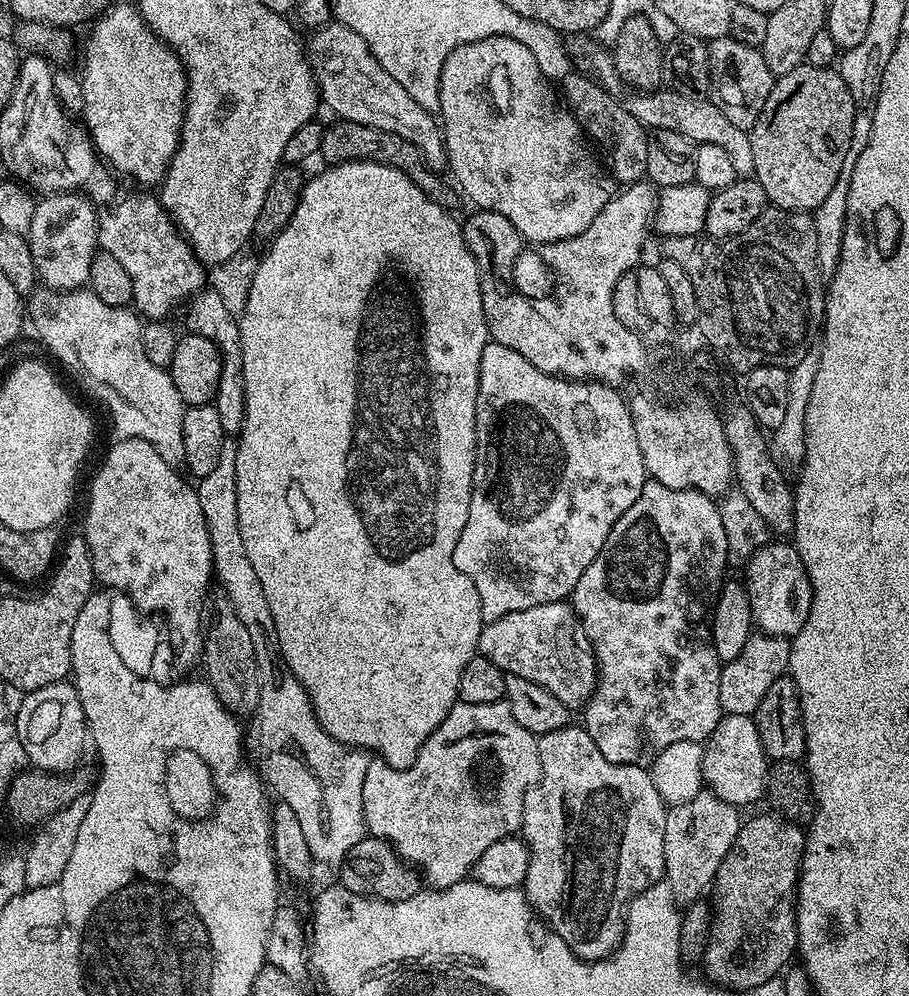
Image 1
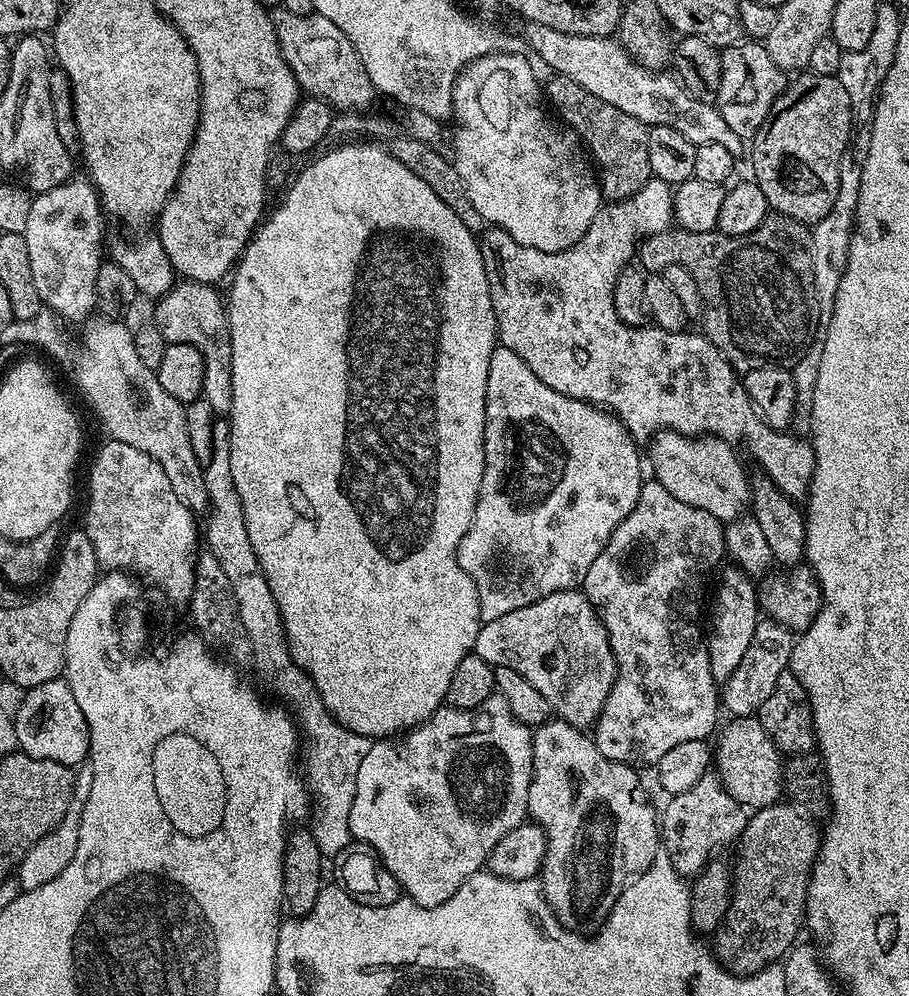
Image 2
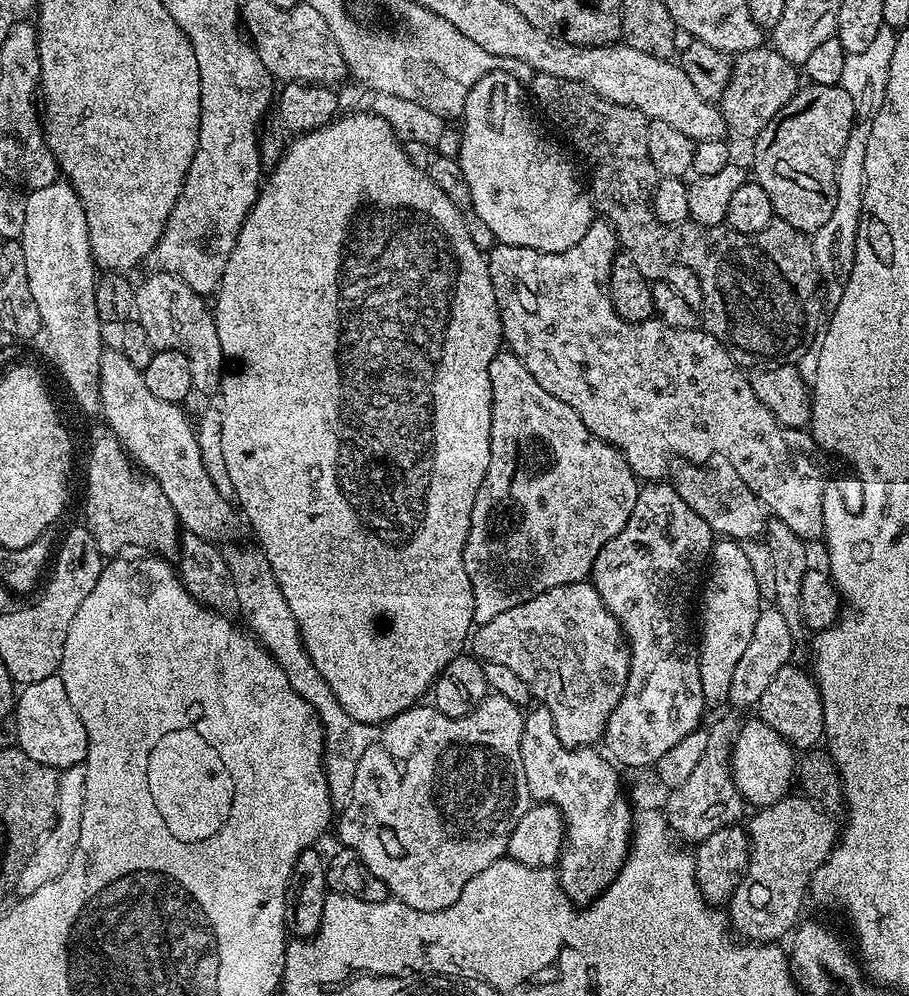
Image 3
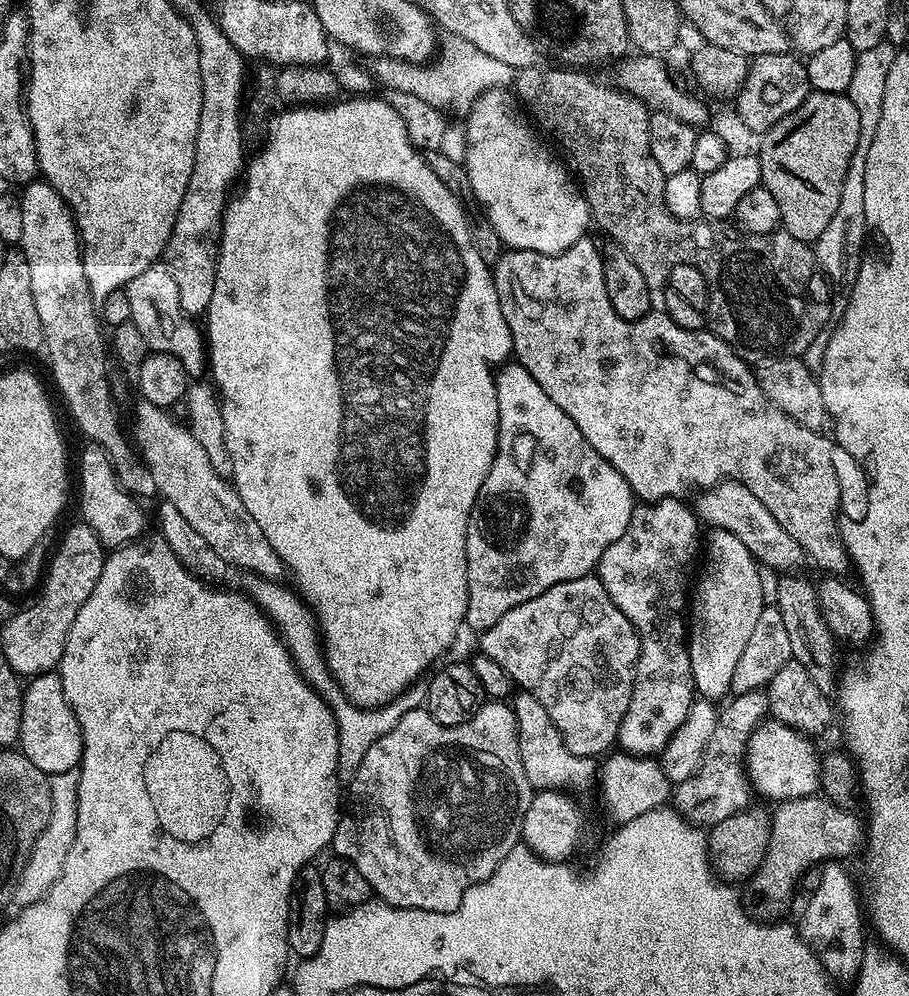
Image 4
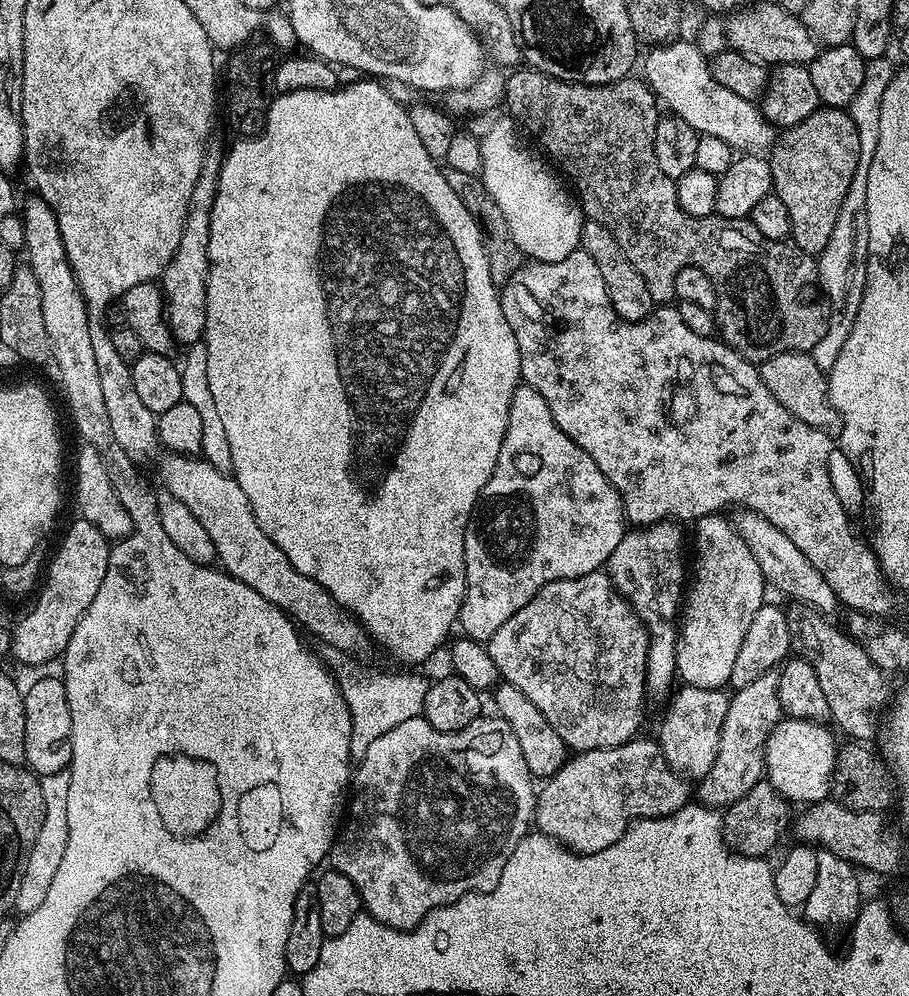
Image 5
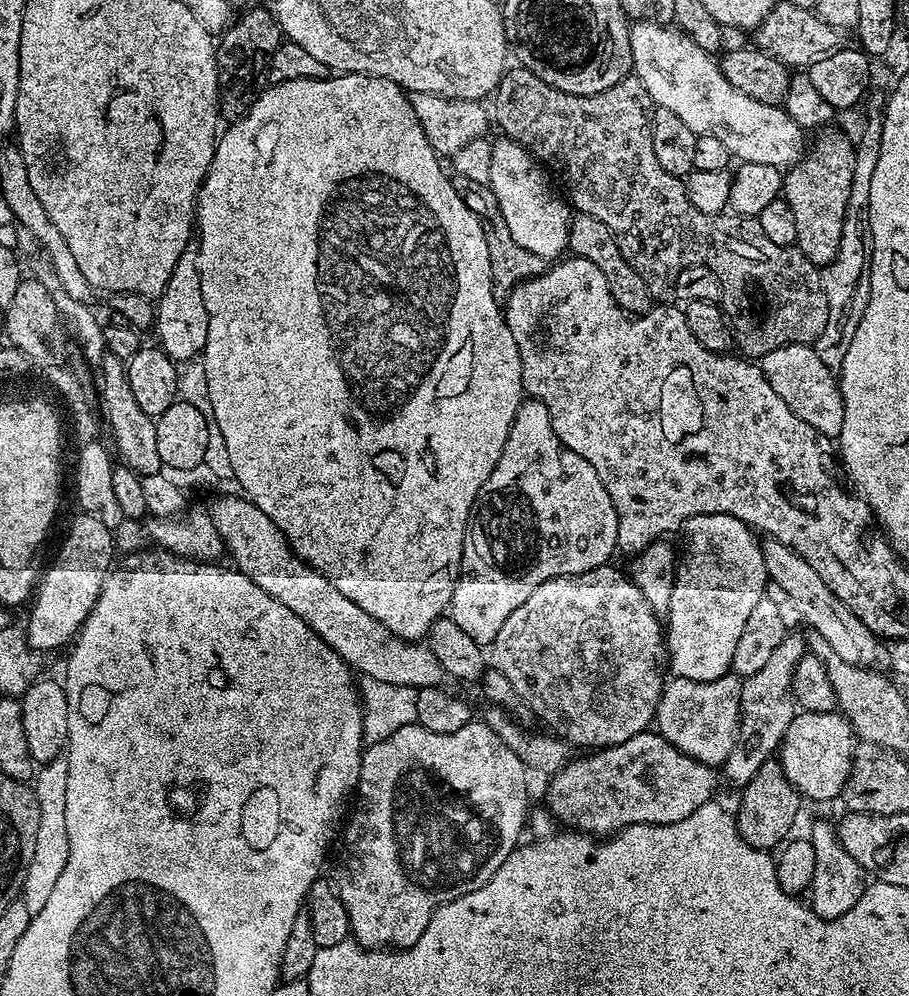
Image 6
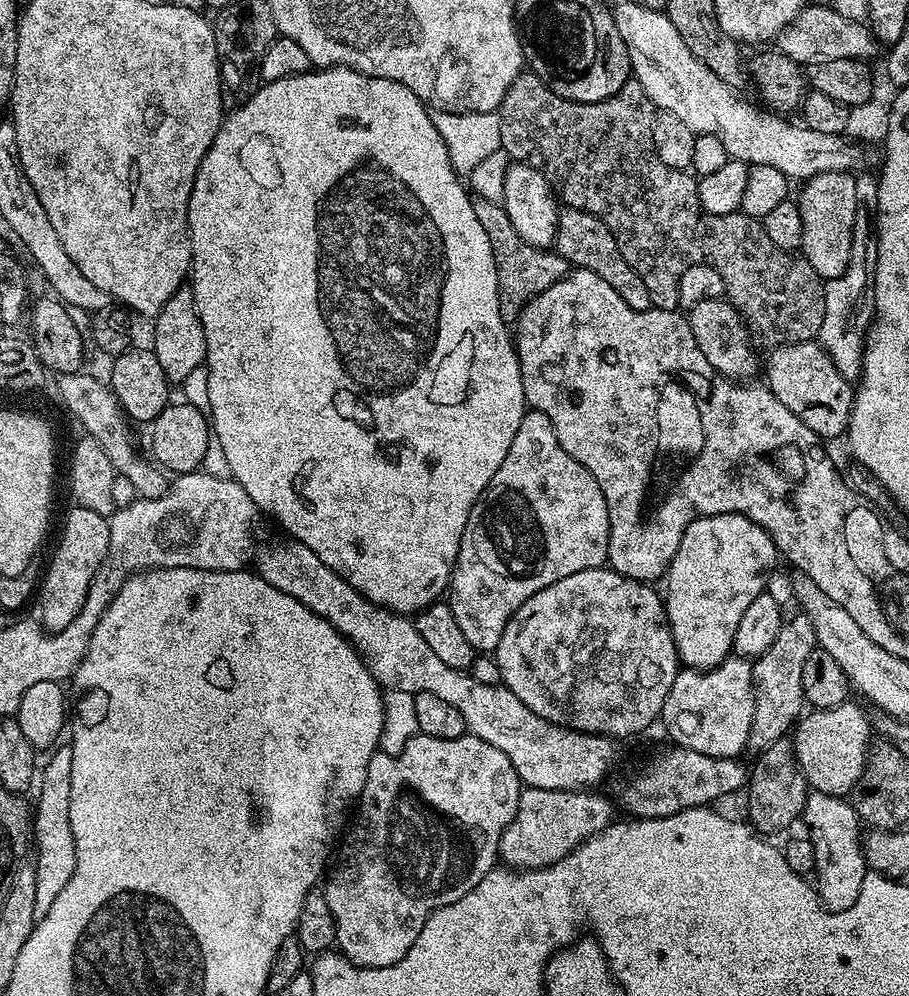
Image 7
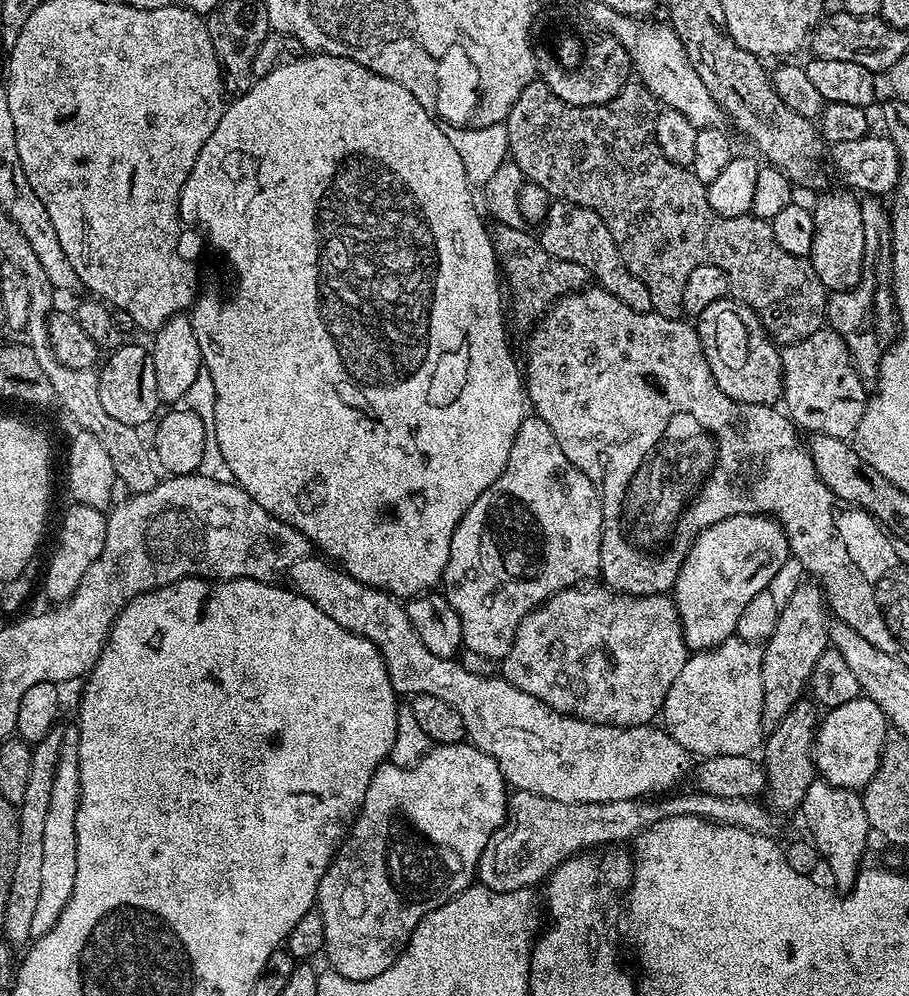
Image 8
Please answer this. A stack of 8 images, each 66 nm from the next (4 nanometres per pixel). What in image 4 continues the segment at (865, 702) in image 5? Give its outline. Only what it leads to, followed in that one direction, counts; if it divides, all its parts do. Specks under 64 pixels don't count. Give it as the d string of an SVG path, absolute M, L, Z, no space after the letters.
M784 574L778 582L775 607L782 614L782 622L786 625L786 634L790 634L790 650L792 659L806 666L810 678L818 685L818 690L829 694L835 693L838 688L838 671L836 672L836 644L837 637L831 630L820 613L818 592L808 580L796 576L800 574Z

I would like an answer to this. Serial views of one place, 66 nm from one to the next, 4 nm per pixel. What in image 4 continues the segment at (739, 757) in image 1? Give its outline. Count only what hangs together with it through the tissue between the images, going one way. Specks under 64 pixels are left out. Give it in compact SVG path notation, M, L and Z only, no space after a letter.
M765 718L750 734L744 755L746 779L751 791L771 802L817 795L820 786L820 756L811 739L782 722Z

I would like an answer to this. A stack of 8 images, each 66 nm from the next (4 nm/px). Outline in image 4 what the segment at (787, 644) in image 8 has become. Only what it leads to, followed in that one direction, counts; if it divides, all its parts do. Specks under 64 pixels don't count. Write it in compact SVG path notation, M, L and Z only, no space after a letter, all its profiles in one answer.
M763 691L747 692L741 696L732 696L723 707L717 711L714 734L710 734L710 742L706 742L698 770L674 788L674 807L692 824L717 824L722 822L722 818L730 818L735 812L744 811L750 804L750 785L746 779L744 755L750 734L754 734L754 730L769 715L768 697Z

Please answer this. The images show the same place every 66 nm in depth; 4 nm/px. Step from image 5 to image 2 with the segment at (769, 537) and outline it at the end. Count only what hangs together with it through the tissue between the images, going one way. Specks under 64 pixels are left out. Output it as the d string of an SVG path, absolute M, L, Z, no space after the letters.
M665 430L652 437L650 447L652 449L646 452L646 456L647 459L648 456L652 459L651 475L659 484L666 486L666 490L670 490L670 494L674 494L678 502L706 510L706 514L714 514L714 518L721 522L736 520L745 515L750 504L750 476L749 473L744 473L744 468L736 457L737 449L733 445L716 436L684 436L681 432Z

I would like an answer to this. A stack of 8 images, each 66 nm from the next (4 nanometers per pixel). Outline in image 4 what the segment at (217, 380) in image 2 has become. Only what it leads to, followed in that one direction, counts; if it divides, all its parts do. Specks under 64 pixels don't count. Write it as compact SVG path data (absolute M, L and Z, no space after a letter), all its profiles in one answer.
M157 262L147 267L125 285L124 291L130 305L130 322L138 328L149 351L177 357L190 378L201 377L198 375L206 370L206 340L201 327L199 330L197 323L181 310L178 286L167 265Z

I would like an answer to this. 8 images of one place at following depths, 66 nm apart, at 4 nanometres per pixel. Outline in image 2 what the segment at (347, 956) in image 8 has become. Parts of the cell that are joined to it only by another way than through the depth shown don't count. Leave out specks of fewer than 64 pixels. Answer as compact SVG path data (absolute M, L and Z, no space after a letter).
M493 694L477 708L453 708L441 706L429 720L423 720L403 737L400 748L392 738L380 738L372 743L366 758L362 758L362 766L358 766L358 786L354 786L354 806L350 806L350 830L353 841L363 842L371 846L373 852L380 858L380 863L394 874L400 884L403 895L413 904L423 908L433 908L446 902L462 886L467 876L481 871L488 863L488 856L514 830L514 826L525 823L528 816L528 795L532 781L532 734L529 725L518 722L506 702L499 694Z

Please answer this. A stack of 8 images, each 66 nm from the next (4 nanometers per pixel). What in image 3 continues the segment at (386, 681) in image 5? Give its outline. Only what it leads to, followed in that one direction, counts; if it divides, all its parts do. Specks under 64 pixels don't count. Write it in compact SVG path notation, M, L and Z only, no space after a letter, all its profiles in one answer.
M259 547L252 548L227 548L223 549L226 566L230 566L230 578L234 578L234 586L238 590L238 612L244 615L243 623L247 631L251 632L260 645L269 652L282 666L290 686L318 714L320 724L324 727L324 773L330 790L330 798L337 809L343 810L350 802L350 790L354 790L354 774L358 771L358 761L362 754L380 737L380 728L374 724L358 722L358 718L350 718L346 710L334 698L330 686L326 686L326 678L318 674L314 662L306 654L306 648L300 637L298 622L294 622L294 614L290 606L286 606L286 598L282 598L282 590L274 578L274 570L270 570L270 562L266 562L263 552Z

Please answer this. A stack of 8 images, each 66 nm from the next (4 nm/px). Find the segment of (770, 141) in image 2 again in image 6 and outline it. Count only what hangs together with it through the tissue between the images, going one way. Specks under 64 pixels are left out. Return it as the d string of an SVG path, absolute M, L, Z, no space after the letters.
M824 130L819 133L820 136L816 141L811 141L810 147L805 151L804 155L801 156L798 163L793 164L791 168L787 169L783 173L784 186L782 189L782 198L790 206L790 211L794 214L794 223L798 229L798 234L796 235L795 247L800 249L800 253L806 258L810 258L810 262L817 266L823 266L834 262L834 258L838 254L838 242L842 242L842 218L846 218L846 202L850 198L850 182L854 182L854 162L856 161L856 145L854 143L853 137L848 137L844 132L828 132L832 130Z

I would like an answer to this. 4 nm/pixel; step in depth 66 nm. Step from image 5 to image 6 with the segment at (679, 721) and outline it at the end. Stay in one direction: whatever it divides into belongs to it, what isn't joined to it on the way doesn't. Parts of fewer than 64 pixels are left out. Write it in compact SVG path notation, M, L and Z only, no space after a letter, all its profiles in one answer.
M735 674L714 678L714 682L694 682L681 676L669 679L656 707L655 727L666 738L666 742L673 744L682 754L694 758L699 764L724 765L730 750L734 750L736 737L740 735L741 683L741 677Z

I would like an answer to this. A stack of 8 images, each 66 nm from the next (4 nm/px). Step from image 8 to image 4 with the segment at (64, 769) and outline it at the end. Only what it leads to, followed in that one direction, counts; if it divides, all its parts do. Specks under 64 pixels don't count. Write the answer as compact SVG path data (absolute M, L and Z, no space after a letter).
M71 768L50 779L50 822L46 822L46 830L38 834L34 842L34 850L30 850L30 858L26 858L26 866L22 866L22 874L18 874L18 886L14 886L12 904L17 909L29 908L38 902L58 882L62 874L62 866L66 866L66 858L70 855L70 846L76 841L78 830L78 778L77 769Z

